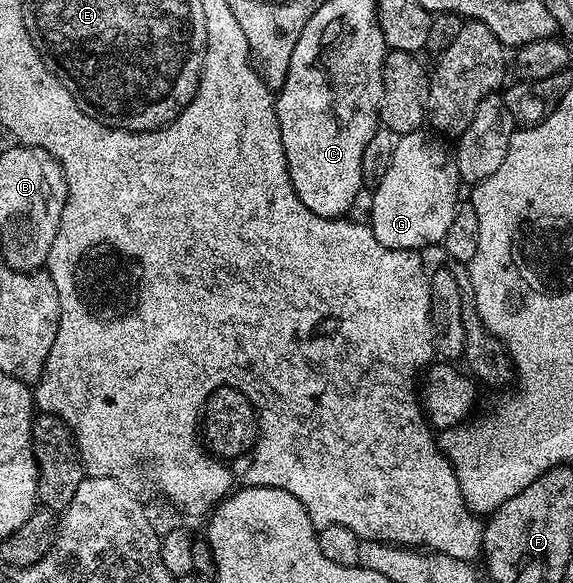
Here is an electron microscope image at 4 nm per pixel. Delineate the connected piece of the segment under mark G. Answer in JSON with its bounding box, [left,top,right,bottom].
[368,129,462,251]

